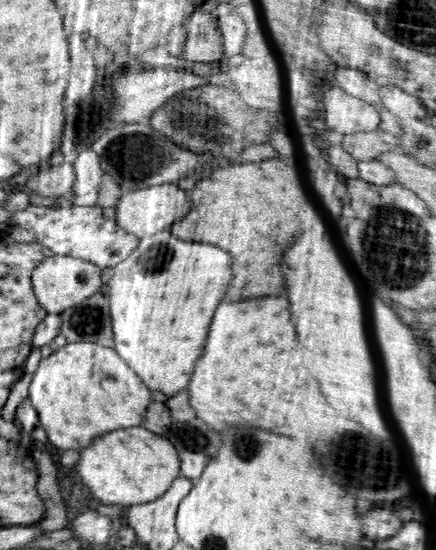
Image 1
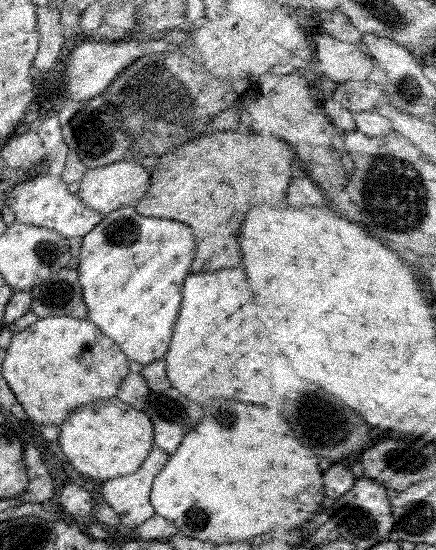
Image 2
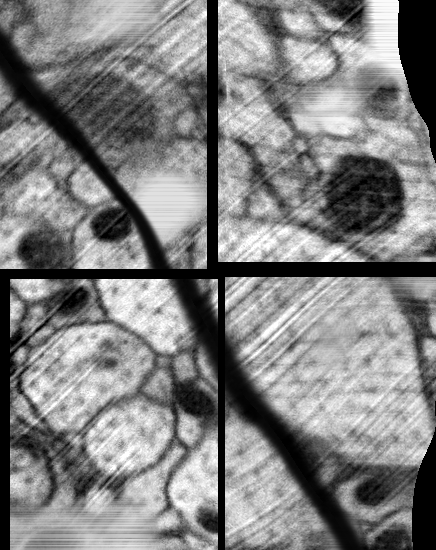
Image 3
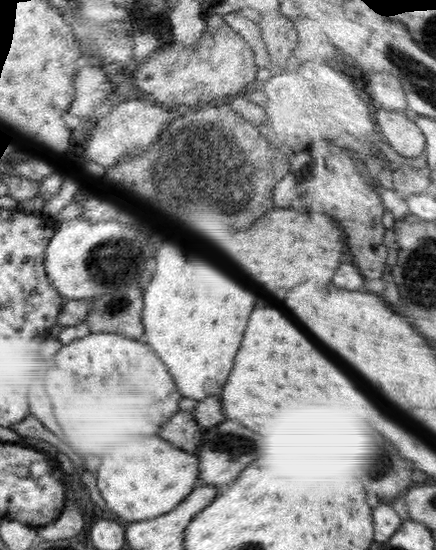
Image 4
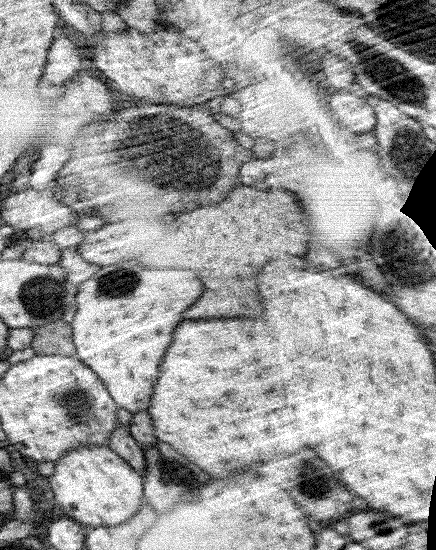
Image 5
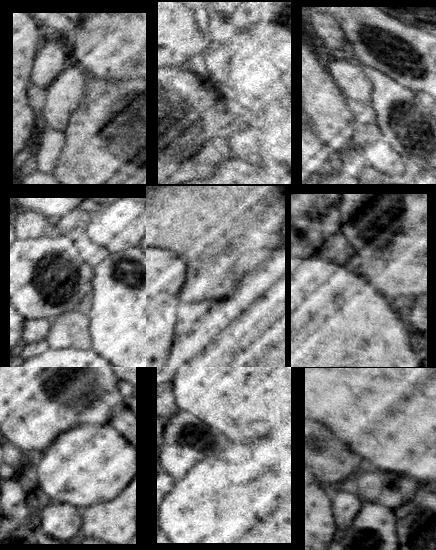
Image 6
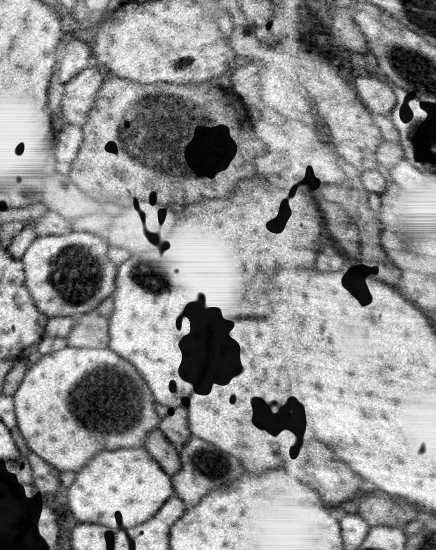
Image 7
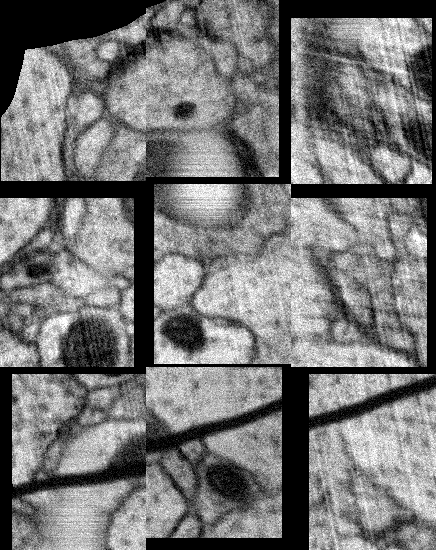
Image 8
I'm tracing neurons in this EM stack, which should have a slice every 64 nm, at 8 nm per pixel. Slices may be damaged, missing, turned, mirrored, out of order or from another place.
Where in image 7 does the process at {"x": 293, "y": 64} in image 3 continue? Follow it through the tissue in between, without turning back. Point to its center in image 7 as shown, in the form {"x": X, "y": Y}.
{"x": 376, "y": 90}

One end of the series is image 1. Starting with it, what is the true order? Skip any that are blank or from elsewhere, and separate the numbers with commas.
1, 2, 3, 4, 5, 6, 7, 8

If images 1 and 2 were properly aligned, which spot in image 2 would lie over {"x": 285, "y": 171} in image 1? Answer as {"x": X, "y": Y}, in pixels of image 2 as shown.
{"x": 238, "y": 140}

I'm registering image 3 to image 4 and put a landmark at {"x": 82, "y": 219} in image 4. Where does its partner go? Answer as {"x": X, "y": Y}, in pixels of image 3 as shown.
{"x": 8, "y": 209}

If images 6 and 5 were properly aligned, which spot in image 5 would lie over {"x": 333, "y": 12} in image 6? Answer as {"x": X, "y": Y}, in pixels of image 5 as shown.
{"x": 340, "y": 47}

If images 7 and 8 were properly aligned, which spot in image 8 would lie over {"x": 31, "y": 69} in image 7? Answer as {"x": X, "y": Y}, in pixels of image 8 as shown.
{"x": 44, "y": 124}

